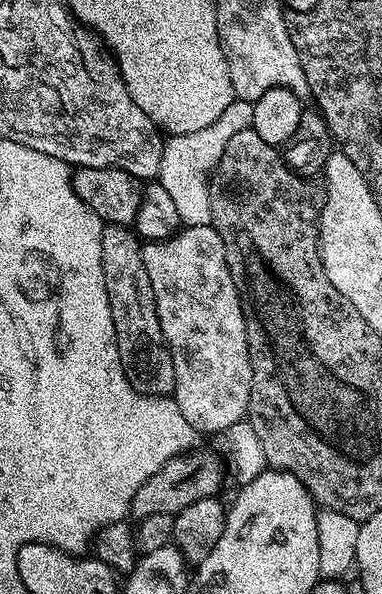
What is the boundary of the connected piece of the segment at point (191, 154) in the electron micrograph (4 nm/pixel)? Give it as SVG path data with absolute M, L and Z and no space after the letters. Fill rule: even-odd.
M234 98L225 111L211 126L200 132L178 133L168 136L164 142L163 156L157 179L174 200L184 226L205 226L212 224L210 207L210 179L223 157L224 148L232 136L252 128L254 107L252 102Z

